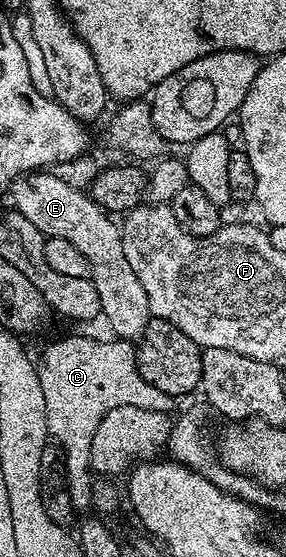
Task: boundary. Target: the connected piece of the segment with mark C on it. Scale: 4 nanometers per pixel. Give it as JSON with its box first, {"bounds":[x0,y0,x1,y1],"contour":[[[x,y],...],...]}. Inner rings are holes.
{"bounds":[37,336,173,512],"contour":[[[71,336],[69,338],[63,338],[51,343],[43,352],[41,358],[38,359],[37,371],[39,372],[39,384],[42,385],[43,398],[46,401],[47,411],[47,424],[50,437],[56,442],[56,445],[62,449],[62,454],[65,457],[65,479],[66,490],[68,495],[71,496],[71,504],[74,511],[81,512],[81,510],[89,510],[92,505],[92,492],[93,485],[95,483],[95,475],[92,471],[91,462],[91,443],[95,438],[95,431],[99,428],[99,423],[106,416],[107,412],[111,412],[112,408],[123,407],[124,405],[130,405],[131,407],[147,408],[153,411],[170,411],[171,402],[173,402],[172,395],[159,390],[159,388],[152,387],[147,383],[147,380],[143,379],[143,376],[139,375],[136,351],[130,341],[126,339],[111,338],[111,341],[107,340],[95,340],[93,338],[87,338],[85,336]]]}

